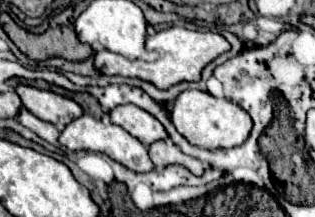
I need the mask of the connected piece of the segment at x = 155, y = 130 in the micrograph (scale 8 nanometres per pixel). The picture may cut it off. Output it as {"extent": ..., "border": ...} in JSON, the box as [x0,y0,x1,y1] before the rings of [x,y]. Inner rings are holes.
{"extent":[109,105,169,145],"border":[[[119,105],[109,113],[109,119],[115,125],[121,125],[133,137],[137,137],[143,145],[151,145],[159,139],[169,137],[165,127],[153,115],[139,109],[137,105]]]}

